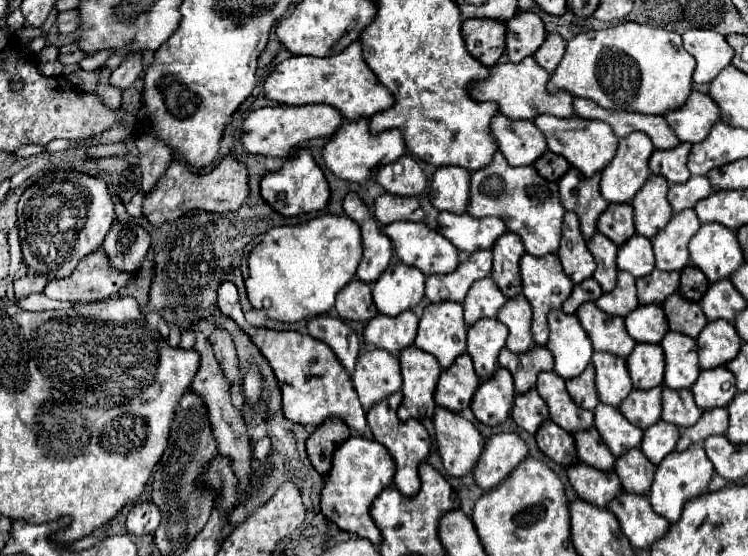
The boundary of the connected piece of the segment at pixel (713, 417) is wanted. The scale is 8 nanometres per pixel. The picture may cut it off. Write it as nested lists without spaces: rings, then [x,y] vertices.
[[[726,408],[706,410],[706,412],[702,414],[702,418],[700,418],[694,426],[682,430],[680,440],[678,440],[678,444],[676,444],[676,450],[682,452],[682,450],[686,450],[690,444],[702,442],[706,436],[724,434],[726,428],[728,428],[728,410],[726,410]]]

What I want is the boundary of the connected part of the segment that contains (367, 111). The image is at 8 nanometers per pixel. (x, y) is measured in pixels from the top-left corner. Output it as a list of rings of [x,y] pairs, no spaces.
[[[352,42],[344,52],[330,58],[290,56],[282,60],[266,78],[264,94],[270,100],[288,106],[330,104],[348,120],[356,120],[360,116],[370,118],[372,114],[382,112],[394,104],[392,94],[378,82],[378,78],[364,62],[360,42]]]

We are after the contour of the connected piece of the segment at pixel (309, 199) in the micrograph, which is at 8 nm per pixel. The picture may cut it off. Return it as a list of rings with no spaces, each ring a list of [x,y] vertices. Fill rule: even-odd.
[[[298,150],[298,154],[284,160],[284,166],[276,172],[268,172],[260,180],[260,194],[262,198],[282,216],[298,216],[302,212],[316,212],[322,210],[330,198],[328,182],[314,162],[308,150]]]

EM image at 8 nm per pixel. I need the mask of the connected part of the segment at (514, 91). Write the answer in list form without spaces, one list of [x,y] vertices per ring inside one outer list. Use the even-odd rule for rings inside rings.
[[[524,58],[518,64],[506,62],[506,64],[496,64],[490,70],[490,76],[482,82],[476,82],[470,86],[470,94],[476,100],[492,100],[500,106],[500,112],[506,114],[508,118],[514,120],[534,120],[540,114],[552,114],[558,118],[570,118],[574,116],[572,108],[572,94],[550,94],[546,90],[550,74],[534,62],[534,58]]]

